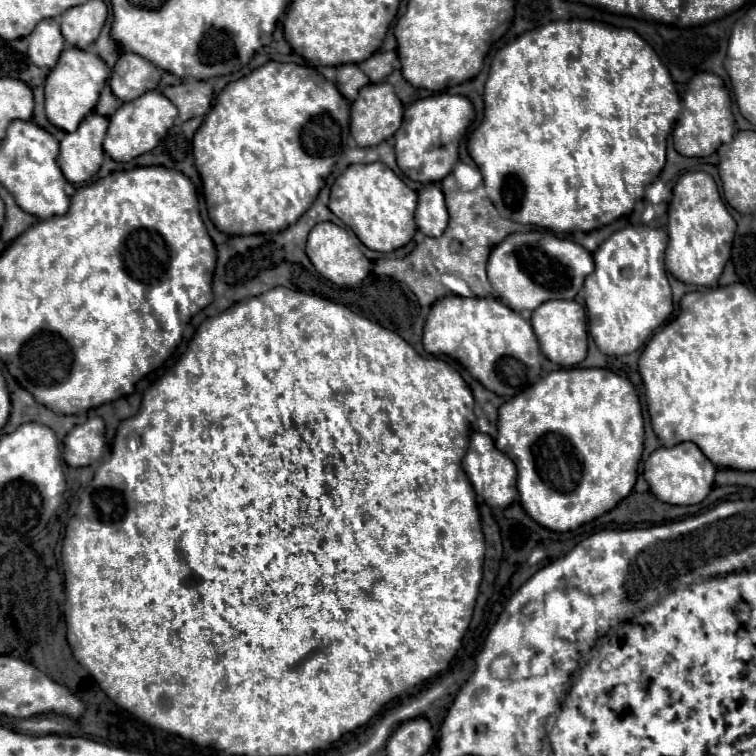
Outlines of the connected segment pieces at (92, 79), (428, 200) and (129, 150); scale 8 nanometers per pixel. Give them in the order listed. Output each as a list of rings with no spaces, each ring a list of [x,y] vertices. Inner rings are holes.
[[[76,47],[64,49],[58,59],[58,65],[50,71],[46,79],[46,117],[48,121],[56,125],[58,129],[76,131],[80,121],[96,107],[96,101],[108,77],[110,77],[108,67],[98,55],[76,49]]]
[[[432,183],[418,191],[416,225],[428,237],[440,237],[448,225],[448,209],[440,185]]]
[[[148,91],[146,95],[124,103],[112,117],[110,117],[110,127],[104,139],[104,151],[114,159],[114,161],[122,161],[128,163],[134,157],[152,151],[168,133],[168,129],[174,125],[174,119],[178,115],[178,109],[174,107],[174,103],[170,103],[170,99],[166,99],[166,95],[162,95],[162,91]]]

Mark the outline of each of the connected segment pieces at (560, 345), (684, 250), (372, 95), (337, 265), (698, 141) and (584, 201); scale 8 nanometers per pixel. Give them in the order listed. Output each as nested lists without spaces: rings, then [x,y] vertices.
[[[554,299],[542,303],[536,311],[532,311],[532,329],[540,341],[542,353],[558,365],[572,367],[578,365],[580,361],[586,359],[586,349],[588,349],[588,333],[586,333],[586,311],[580,303],[576,301],[564,301],[564,299]]]
[[[704,171],[684,173],[676,187],[674,199],[668,211],[668,247],[666,247],[666,269],[682,283],[714,287],[732,249],[736,233],[736,221],[728,213],[716,181]]]
[[[370,83],[364,89],[360,89],[358,99],[352,103],[352,113],[350,113],[350,135],[360,147],[372,147],[378,145],[386,139],[390,139],[400,123],[402,123],[402,113],[404,107],[400,99],[394,93],[394,87],[390,83]]]
[[[318,223],[310,235],[308,235],[308,245],[306,245],[306,255],[310,257],[312,265],[316,267],[316,271],[326,277],[328,281],[336,283],[336,285],[358,285],[368,273],[372,263],[364,257],[364,253],[360,251],[360,241],[354,233],[346,231],[344,227],[338,227],[334,223]]]
[[[710,72],[694,75],[688,83],[688,93],[684,97],[684,113],[674,129],[674,149],[684,157],[708,157],[720,145],[730,143],[734,137],[734,117],[732,117],[732,101],[724,87],[724,81]]]
[[[554,21],[544,27],[522,33],[516,41],[504,45],[492,59],[490,77],[484,89],[484,121],[478,129],[474,129],[467,138],[470,157],[476,161],[482,177],[488,199],[498,207],[504,219],[512,219],[518,223],[528,223],[536,227],[550,229],[554,233],[572,233],[572,231],[594,231],[622,215],[632,213],[634,209],[634,193],[636,201],[640,201],[646,193],[646,187],[660,175],[666,159],[666,139],[672,131],[676,117],[682,111],[682,103],[674,81],[654,49],[632,29],[618,29],[612,25],[600,25],[596,21]]]

